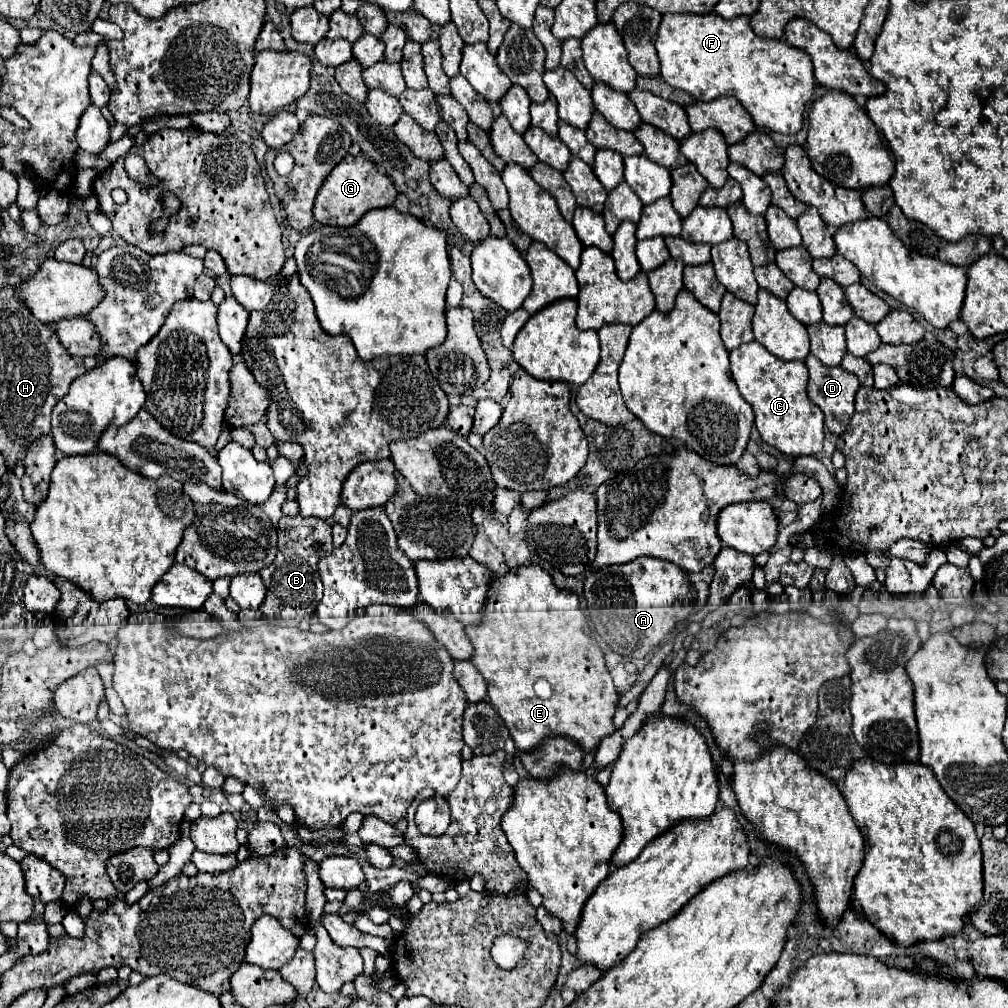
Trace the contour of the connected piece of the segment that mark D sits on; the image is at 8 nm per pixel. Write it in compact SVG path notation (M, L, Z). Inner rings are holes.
M808 354L808 358L804 360L810 372L810 380L808 380L808 396L810 400L820 406L820 410L824 412L824 424L832 434L842 434L854 414L854 396L860 388L860 382L854 374L846 372L840 366L824 366L816 356Z

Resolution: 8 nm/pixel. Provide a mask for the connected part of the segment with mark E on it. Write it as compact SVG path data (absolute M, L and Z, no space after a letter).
M540 566L512 568L506 576L496 578L490 586L482 622L478 626L468 626L466 634L474 646L472 664L488 686L488 702L506 722L520 752L532 752L542 740L556 736L566 736L578 742L584 752L590 752L598 748L602 738L616 732L612 718L618 704L618 692L604 664L604 652L592 638L578 596L558 590L550 574Z

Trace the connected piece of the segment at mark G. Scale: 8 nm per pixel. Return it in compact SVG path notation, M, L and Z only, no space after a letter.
M348 154L330 172L330 176L324 180L322 188L318 190L318 196L314 202L314 218L320 224L328 224L328 226L338 226L338 228L354 226L368 210L392 206L396 200L396 194L398 192L396 192L392 180L388 176L378 174L376 166L364 154L358 154L358 156Z

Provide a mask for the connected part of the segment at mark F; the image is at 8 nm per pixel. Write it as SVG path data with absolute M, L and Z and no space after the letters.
M714 12L712 14L664 14L658 28L656 50L660 60L660 74L670 86L690 92L696 100L734 96L748 110L756 126L762 126L780 134L800 132L804 124L806 104L810 102L816 88L812 60L804 50L792 48L786 42L766 40L762 36L756 36L746 16L726 20Z

